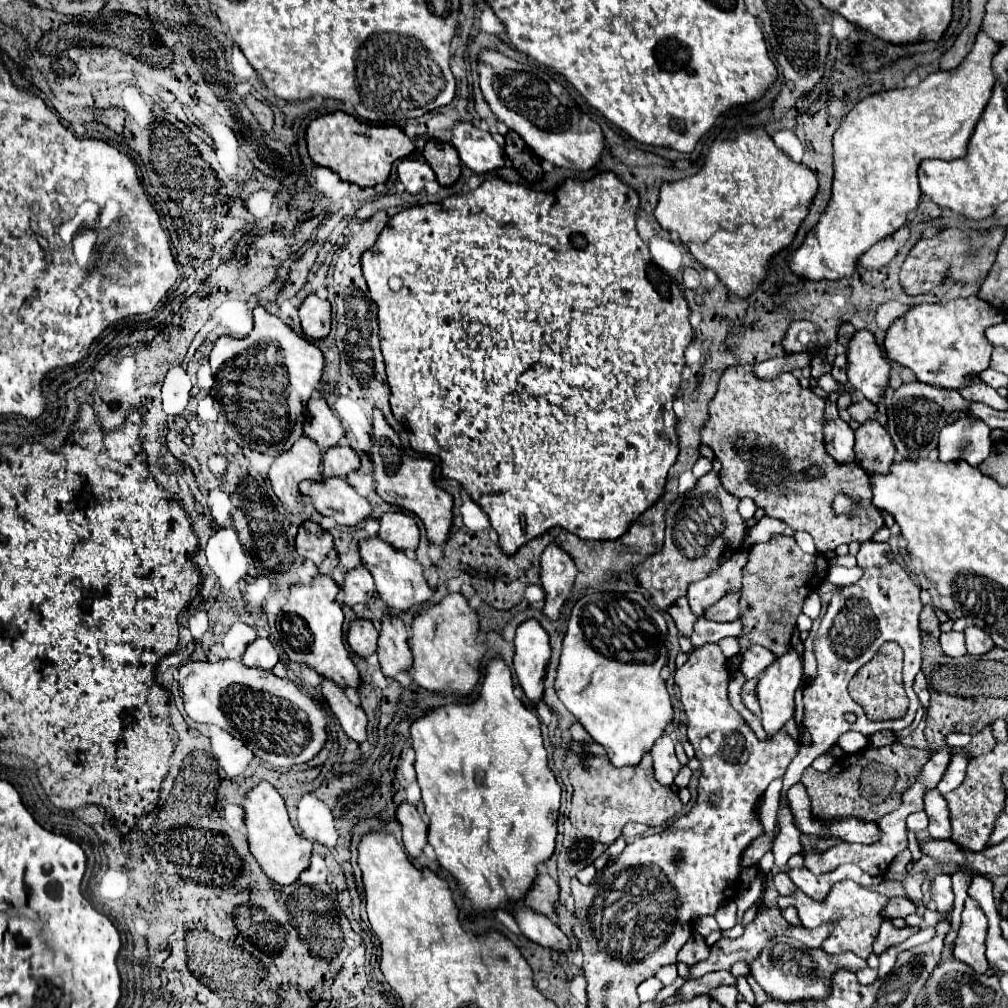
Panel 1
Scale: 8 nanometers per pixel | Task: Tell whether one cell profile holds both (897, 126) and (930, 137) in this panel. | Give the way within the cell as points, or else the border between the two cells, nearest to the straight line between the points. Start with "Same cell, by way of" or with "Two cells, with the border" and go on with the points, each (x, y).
Same cell, by way of (923, 136)

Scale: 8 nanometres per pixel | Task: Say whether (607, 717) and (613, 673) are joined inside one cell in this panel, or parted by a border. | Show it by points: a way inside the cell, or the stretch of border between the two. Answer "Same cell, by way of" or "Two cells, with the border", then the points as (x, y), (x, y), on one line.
Same cell, by way of (611, 696)

